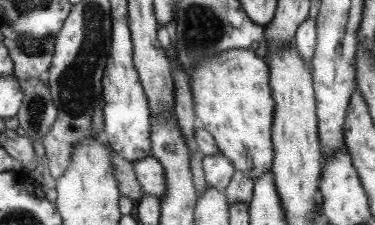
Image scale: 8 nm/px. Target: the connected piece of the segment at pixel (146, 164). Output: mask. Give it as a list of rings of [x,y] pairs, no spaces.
[[[148,156],[134,162],[138,183],[144,192],[162,198],[167,190],[167,177],[161,161]]]

